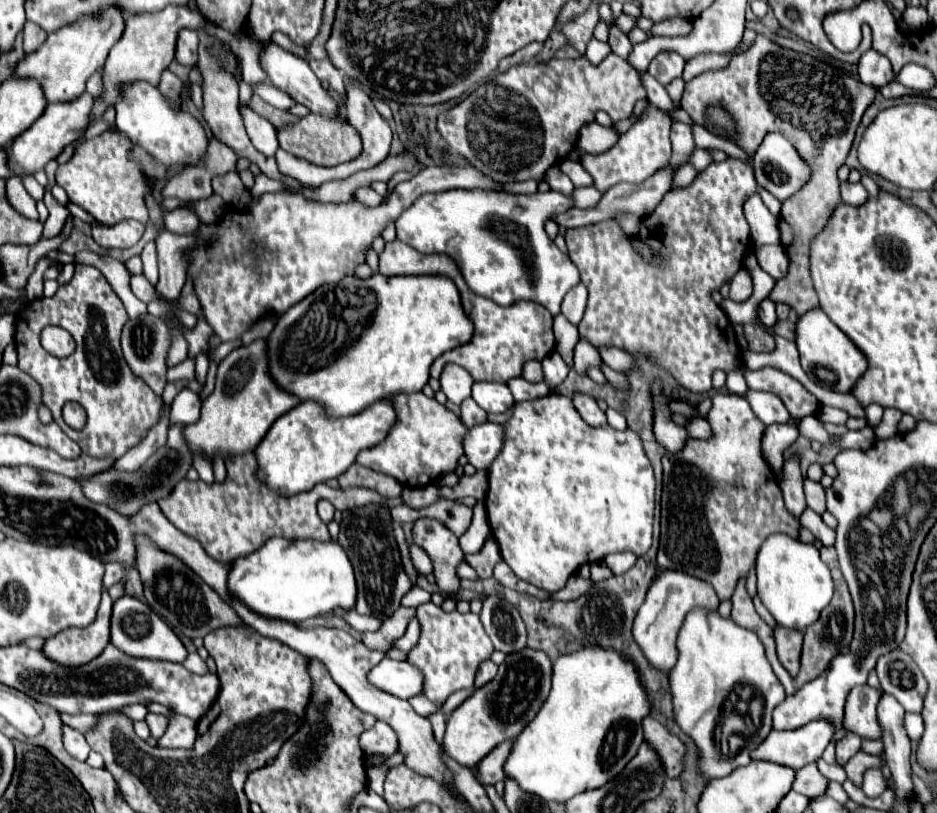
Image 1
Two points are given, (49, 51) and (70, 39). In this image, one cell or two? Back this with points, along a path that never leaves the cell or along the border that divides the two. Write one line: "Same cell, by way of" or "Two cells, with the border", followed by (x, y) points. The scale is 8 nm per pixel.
Same cell, by way of (58, 51)

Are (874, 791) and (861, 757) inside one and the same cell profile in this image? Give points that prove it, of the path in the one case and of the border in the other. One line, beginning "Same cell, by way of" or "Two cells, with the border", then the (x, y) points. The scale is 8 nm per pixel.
Two cells, with the border (861, 787), (863, 782), (863, 775), (866, 770), (872, 768), (880, 769)

